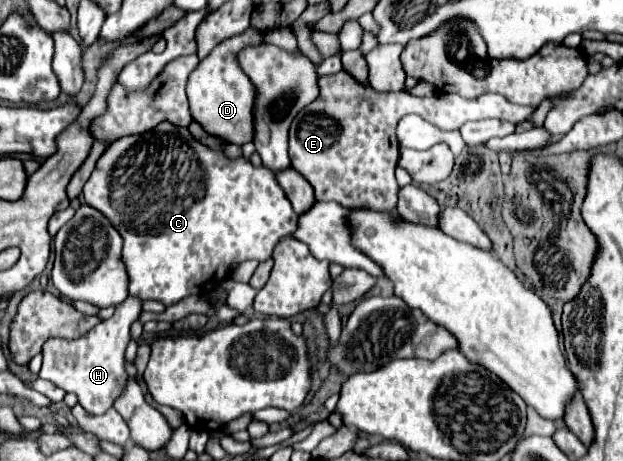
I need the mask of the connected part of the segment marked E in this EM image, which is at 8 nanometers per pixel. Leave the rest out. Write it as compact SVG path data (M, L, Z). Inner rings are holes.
M338 71L334 75L318 77L320 95L308 103L292 121L290 125L290 161L292 169L296 169L316 191L318 201L336 201L344 207L368 207L376 211L392 211L398 201L398 185L394 179L394 169L400 159L398 151L398 139L396 139L396 125L398 121L408 115L416 113L424 121L432 123L434 127L442 131L454 131L460 129L466 121L478 121L478 119L504 119L510 123L524 123L534 109L512 105L500 95L488 93L484 97L478 97L476 101L464 101L456 95L444 95L444 97L416 97L408 93L406 89L400 93L376 93L370 89L370 85L360 83L358 79L350 77L346 71Z

